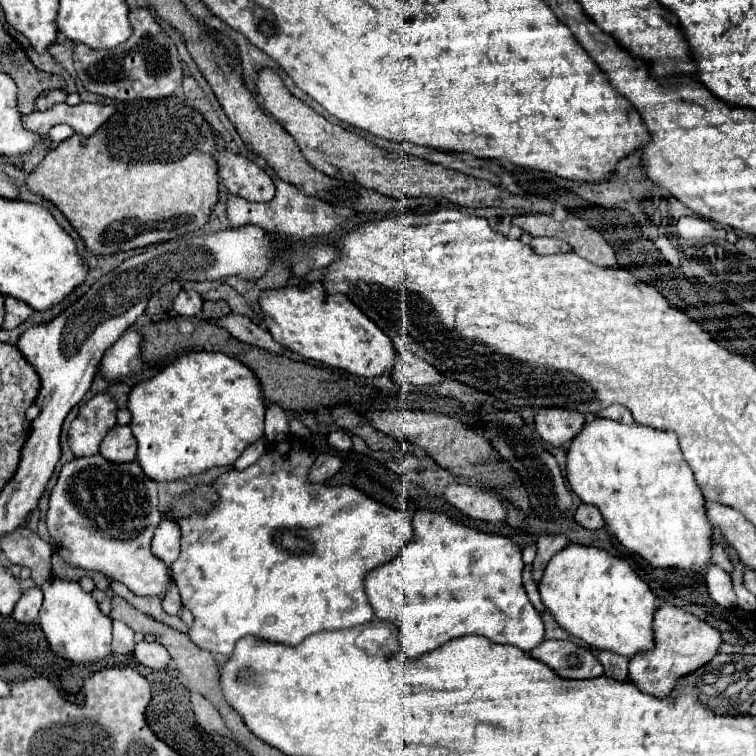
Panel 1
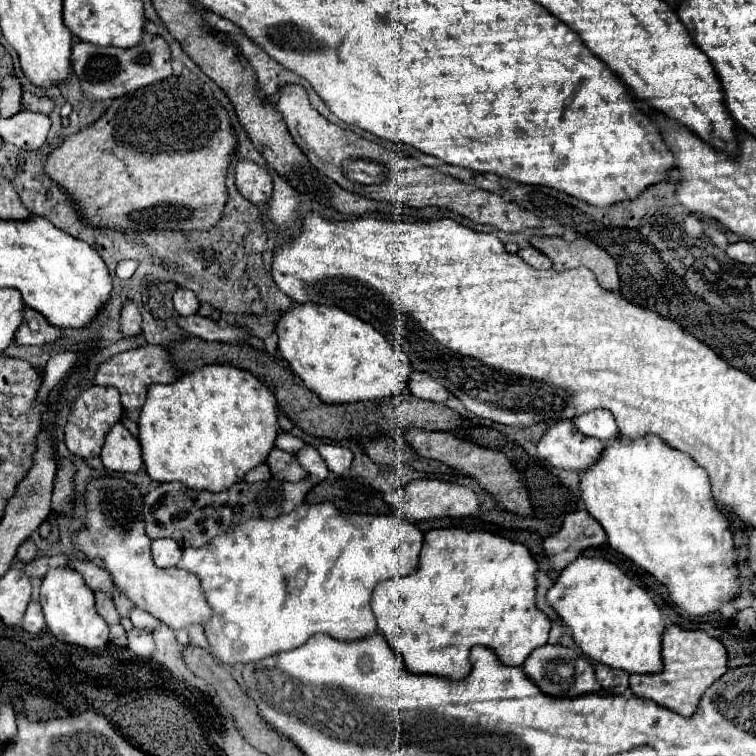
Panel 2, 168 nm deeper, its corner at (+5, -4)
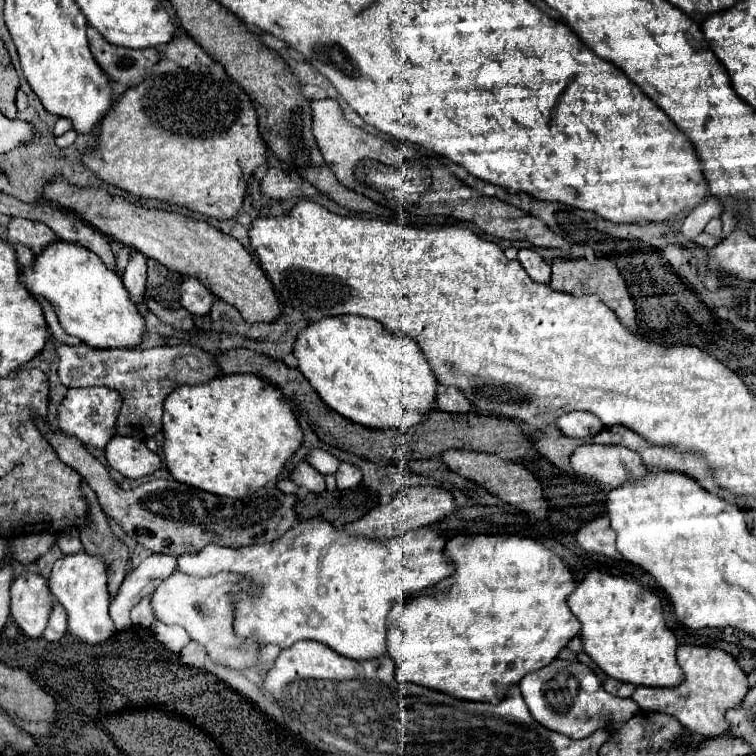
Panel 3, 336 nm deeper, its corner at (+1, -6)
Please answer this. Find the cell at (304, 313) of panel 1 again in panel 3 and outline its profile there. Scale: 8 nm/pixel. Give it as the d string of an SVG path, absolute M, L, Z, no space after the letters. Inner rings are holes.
M323 317L321 321L309 323L297 333L293 355L297 359L299 371L307 377L319 397L339 415L369 425L373 429L387 429L397 427L401 431L411 429L415 423L425 419L425 413L435 407L435 387L437 379L429 369L427 359L423 357L421 349L409 339L389 333L381 323L365 317Z

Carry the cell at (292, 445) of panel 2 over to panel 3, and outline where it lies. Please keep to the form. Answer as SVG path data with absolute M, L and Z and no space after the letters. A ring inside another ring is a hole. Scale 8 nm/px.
M309 449L307 461L309 461L321 475L335 473L335 471L337 471L337 463L339 463L337 457L333 457L331 453L327 453L327 451L323 451L323 449Z

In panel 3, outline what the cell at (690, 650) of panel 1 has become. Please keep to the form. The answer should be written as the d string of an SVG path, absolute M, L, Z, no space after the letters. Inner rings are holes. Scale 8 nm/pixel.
M679 645L677 663L683 669L685 679L675 687L637 687L633 701L643 711L661 711L675 717L689 733L697 737L719 737L725 733L725 711L737 707L747 693L749 683L745 671L723 649L703 645Z

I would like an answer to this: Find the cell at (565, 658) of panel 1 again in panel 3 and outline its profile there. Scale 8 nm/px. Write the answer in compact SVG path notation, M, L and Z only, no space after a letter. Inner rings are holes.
M555 659L549 665L527 673L519 687L531 715L545 727L563 733L571 739L583 739L595 729L605 727L605 723L625 723L639 711L639 705L633 699L621 699L605 693L603 687L589 693L581 687L581 679L591 673L591 669L579 661Z

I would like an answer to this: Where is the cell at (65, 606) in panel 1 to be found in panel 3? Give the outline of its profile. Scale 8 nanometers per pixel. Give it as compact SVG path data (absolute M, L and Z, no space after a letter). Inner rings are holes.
M89 553L63 555L55 561L49 577L51 595L63 605L67 613L67 631L83 643L99 645L105 643L113 633L115 625L109 617L109 593L107 593L107 575L105 565L99 557Z

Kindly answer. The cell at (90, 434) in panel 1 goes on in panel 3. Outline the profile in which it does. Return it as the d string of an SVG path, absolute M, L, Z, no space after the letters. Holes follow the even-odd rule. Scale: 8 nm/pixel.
M83 387L69 389L59 405L59 425L63 433L77 437L89 449L105 449L109 439L115 435L115 423L121 411L121 395L109 387Z

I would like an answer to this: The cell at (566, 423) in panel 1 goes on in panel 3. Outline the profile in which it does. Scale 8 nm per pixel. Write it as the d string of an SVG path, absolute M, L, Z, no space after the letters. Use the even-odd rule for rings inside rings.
M581 445L571 453L569 463L577 475L595 479L603 489L637 479L647 471L635 451L619 445Z

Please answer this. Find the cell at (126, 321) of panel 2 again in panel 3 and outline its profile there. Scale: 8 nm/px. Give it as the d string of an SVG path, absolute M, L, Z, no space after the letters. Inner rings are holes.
M133 253L133 257L129 259L129 265L123 273L123 285L129 293L129 299L143 311L143 293L145 293L145 271L147 271L147 265L145 265L147 257L143 253Z

